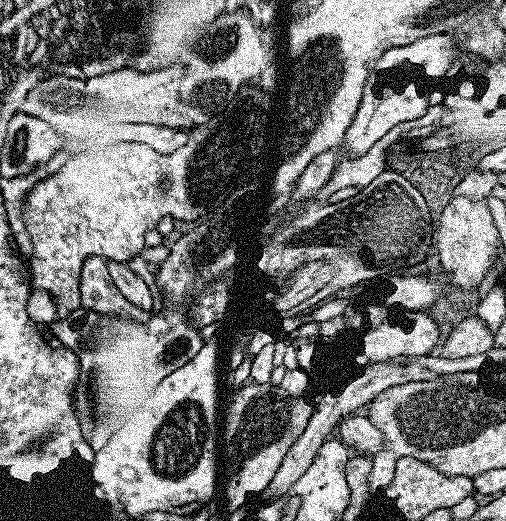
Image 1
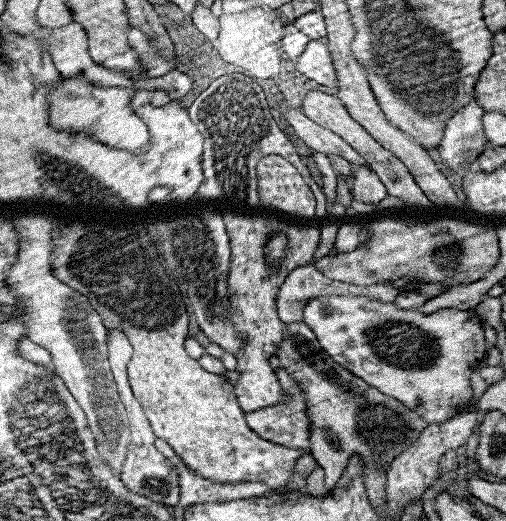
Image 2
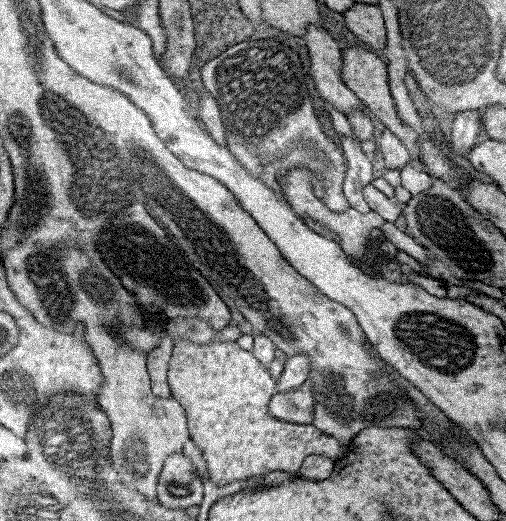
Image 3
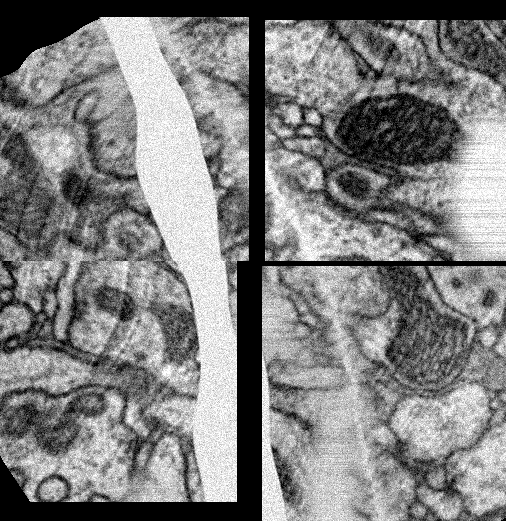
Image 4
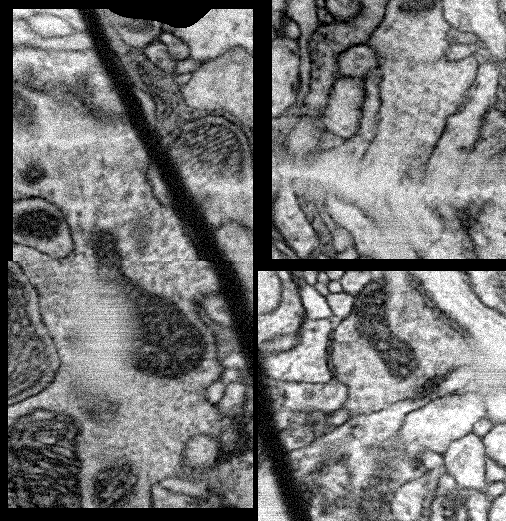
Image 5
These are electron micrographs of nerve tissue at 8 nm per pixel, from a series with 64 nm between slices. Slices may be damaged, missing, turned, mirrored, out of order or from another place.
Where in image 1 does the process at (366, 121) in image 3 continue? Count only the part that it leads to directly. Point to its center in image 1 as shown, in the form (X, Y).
(331, 327)

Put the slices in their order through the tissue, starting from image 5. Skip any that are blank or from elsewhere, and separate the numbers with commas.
5, 4, 2, 1, 3

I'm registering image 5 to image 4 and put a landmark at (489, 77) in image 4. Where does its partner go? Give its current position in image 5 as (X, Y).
(35, 321)

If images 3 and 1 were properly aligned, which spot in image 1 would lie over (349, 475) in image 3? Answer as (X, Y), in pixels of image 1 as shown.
(31, 343)

